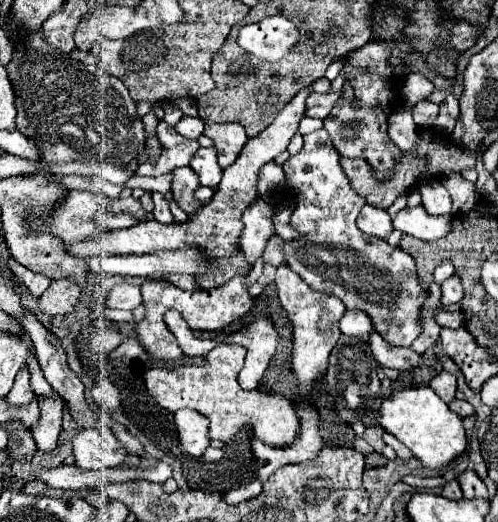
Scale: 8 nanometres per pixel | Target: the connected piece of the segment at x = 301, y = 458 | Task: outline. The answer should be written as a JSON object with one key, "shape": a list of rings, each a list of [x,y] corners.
{"shape":[[[299,403],[295,413],[299,419],[301,431],[297,433],[295,443],[285,445],[285,447],[275,447],[278,457],[268,460],[269,464],[264,464],[266,474],[271,475],[275,469],[279,469],[283,465],[313,461],[323,447],[323,439],[319,435],[319,413],[303,403]]]}

